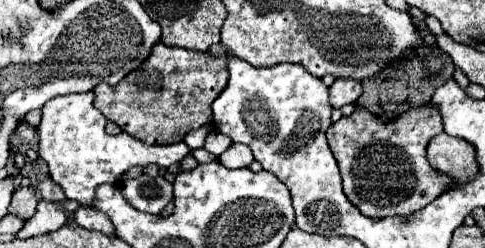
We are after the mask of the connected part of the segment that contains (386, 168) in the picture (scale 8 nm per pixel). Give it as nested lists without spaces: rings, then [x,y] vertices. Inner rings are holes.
[[[428,104],[414,108],[392,122],[376,120],[374,116],[368,116],[364,108],[356,108],[350,116],[342,116],[326,130],[326,138],[338,160],[348,200],[372,220],[408,216],[428,206],[454,184],[450,176],[432,168],[426,158],[428,142],[440,132],[440,112],[428,108]]]

